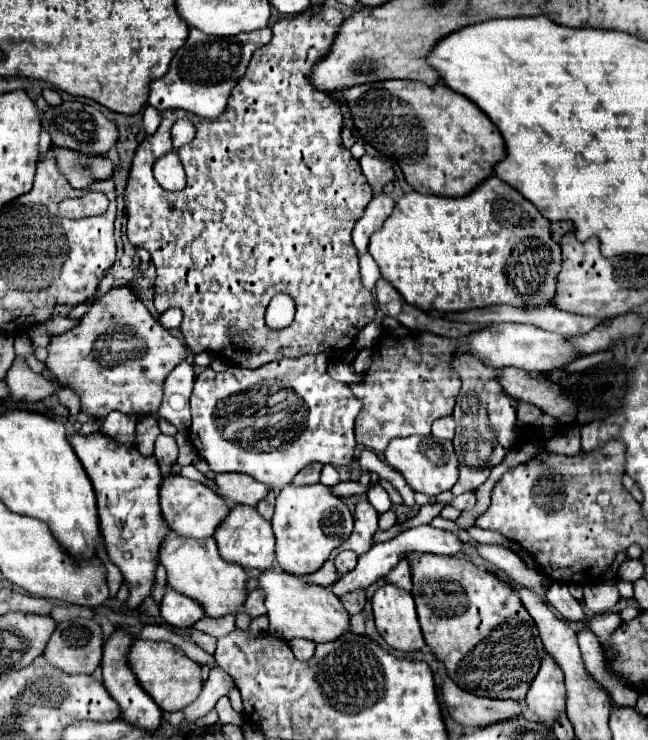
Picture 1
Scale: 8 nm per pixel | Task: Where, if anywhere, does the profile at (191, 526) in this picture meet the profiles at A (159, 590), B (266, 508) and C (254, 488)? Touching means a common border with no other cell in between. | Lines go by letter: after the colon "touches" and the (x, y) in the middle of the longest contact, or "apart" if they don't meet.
A: apart
B: apart
C: touches (219, 495)

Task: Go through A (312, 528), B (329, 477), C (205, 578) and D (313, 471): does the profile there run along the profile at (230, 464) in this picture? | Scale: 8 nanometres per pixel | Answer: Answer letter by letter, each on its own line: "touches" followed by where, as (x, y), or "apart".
A: touches (283, 485)
B: touches (332, 465)
C: apart
D: touches (307, 465)

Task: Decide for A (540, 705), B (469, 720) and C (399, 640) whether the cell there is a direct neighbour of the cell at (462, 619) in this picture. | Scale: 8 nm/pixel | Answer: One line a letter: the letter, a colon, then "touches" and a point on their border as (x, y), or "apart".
A: touches (534, 677)
B: touches (479, 695)
C: touches (417, 619)

